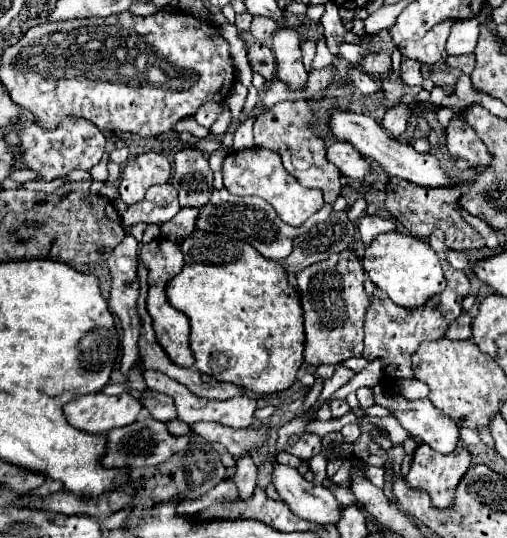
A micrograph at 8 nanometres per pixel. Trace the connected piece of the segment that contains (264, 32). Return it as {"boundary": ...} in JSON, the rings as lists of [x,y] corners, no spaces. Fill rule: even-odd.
{"boundary":[[[254,17],[252,19],[250,33],[254,35],[256,41],[268,41],[274,31],[276,31],[276,21],[272,21],[268,17]]]}

